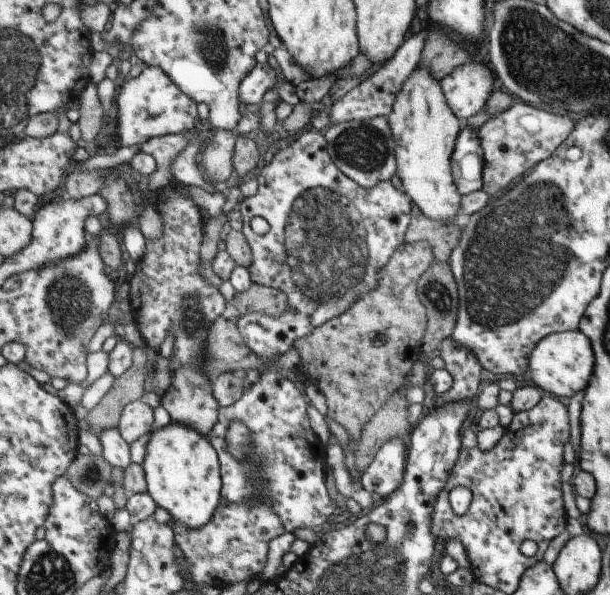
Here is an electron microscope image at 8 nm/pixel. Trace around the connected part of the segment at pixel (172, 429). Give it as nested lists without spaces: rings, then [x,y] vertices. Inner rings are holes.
[[[170,421],[164,429],[152,434],[144,463],[149,493],[165,509],[171,520],[186,527],[200,529],[214,519],[222,499],[223,477],[217,448],[208,435],[186,423]]]

